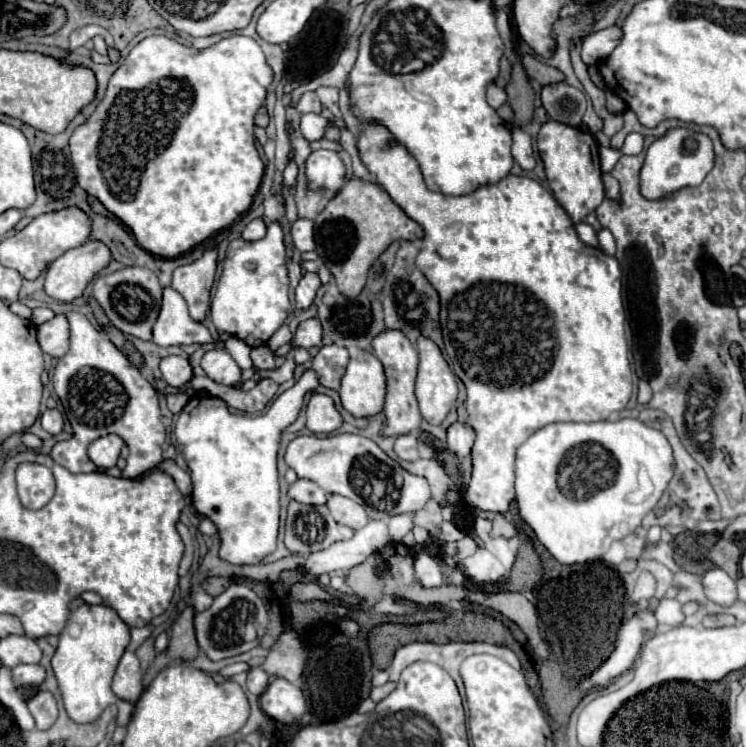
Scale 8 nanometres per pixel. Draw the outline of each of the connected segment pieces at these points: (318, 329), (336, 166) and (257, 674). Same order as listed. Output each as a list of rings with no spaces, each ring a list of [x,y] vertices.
[[[306,319],[298,325],[298,331],[292,339],[296,347],[310,349],[314,345],[322,345],[322,325],[318,319]]]
[[[314,151],[308,161],[306,161],[306,173],[308,173],[308,181],[310,187],[318,189],[330,189],[330,191],[338,191],[344,183],[344,163],[340,161],[338,153],[334,151]]]
[[[254,667],[252,671],[248,671],[248,691],[250,693],[254,693],[254,695],[262,695],[264,693],[264,689],[268,687],[268,675],[262,671],[262,669],[258,669],[258,667]]]

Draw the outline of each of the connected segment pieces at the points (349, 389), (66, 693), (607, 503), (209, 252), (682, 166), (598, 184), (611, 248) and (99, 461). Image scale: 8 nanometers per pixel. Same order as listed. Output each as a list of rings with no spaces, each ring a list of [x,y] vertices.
[[[364,353],[360,359],[350,359],[342,377],[340,399],[348,413],[354,417],[374,417],[384,409],[386,375],[382,363]]]
[[[82,603],[76,611],[70,613],[70,619],[60,633],[58,649],[52,657],[52,669],[58,679],[64,707],[68,717],[76,723],[90,723],[98,719],[98,715],[112,703],[116,703],[116,695],[110,689],[116,665],[130,643],[130,627],[120,619],[120,615],[100,603],[88,605]]]
[[[638,419],[598,421],[598,423],[552,423],[552,425],[542,427],[540,431],[536,431],[516,451],[516,503],[518,503],[518,513],[520,513],[520,519],[534,529],[538,541],[552,553],[552,557],[556,561],[566,563],[566,565],[584,563],[584,561],[598,561],[608,551],[612,541],[630,535],[642,523],[644,515],[650,513],[656,507],[656,503],[658,503],[662,491],[666,489],[668,481],[672,479],[672,475],[674,475],[674,455],[672,455],[672,447],[670,447],[668,439],[662,435],[662,431],[648,427],[646,423],[642,423]]]
[[[208,241],[200,259],[182,265],[174,271],[172,287],[186,299],[194,321],[202,321],[210,307],[210,289],[218,263],[218,245]]]
[[[674,127],[658,137],[646,151],[646,161],[640,171],[640,191],[646,199],[660,199],[680,187],[696,187],[714,167],[714,149],[708,135],[690,131],[688,127]]]
[[[546,121],[540,127],[538,133],[538,151],[544,161],[546,177],[554,191],[554,197],[566,213],[572,217],[574,223],[580,223],[582,217],[590,211],[594,211],[602,199],[604,199],[604,183],[602,183],[602,171],[598,161],[598,145],[594,137],[578,127],[570,127],[558,121]]]
[[[602,227],[602,229],[598,229],[596,235],[598,235],[598,241],[600,241],[600,249],[602,249],[606,255],[614,257],[614,255],[616,255],[616,241],[614,241],[612,233],[610,233],[606,227]]]
[[[106,435],[106,437],[100,437],[90,443],[88,455],[100,469],[110,469],[116,465],[116,461],[120,457],[122,445],[124,445],[124,441],[118,435]]]

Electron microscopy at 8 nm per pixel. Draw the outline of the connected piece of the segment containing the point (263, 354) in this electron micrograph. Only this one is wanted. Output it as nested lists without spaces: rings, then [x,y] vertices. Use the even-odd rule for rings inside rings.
[[[266,345],[252,349],[252,361],[254,361],[256,369],[274,369],[276,367],[274,365],[274,353]]]

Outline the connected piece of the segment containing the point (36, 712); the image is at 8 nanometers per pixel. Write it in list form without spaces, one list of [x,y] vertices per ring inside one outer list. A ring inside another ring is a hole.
[[[38,691],[28,701],[28,709],[36,719],[36,729],[50,729],[58,719],[58,705],[50,691]]]

